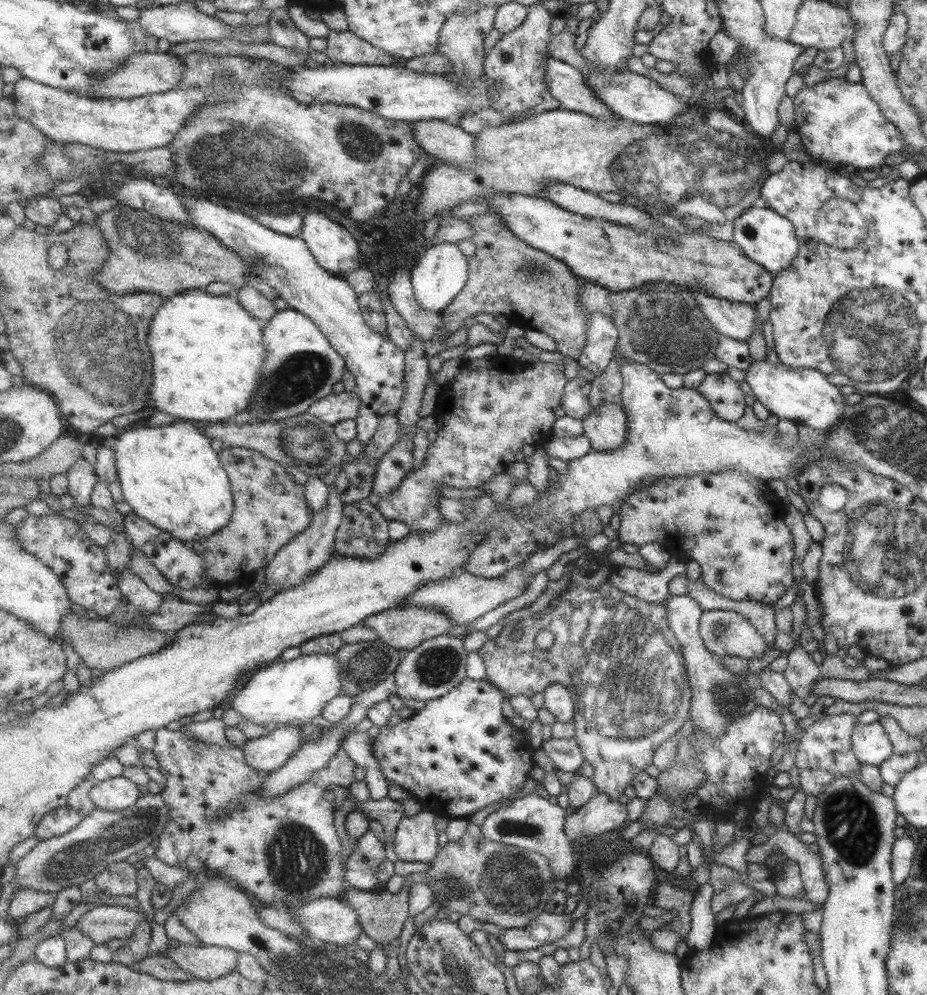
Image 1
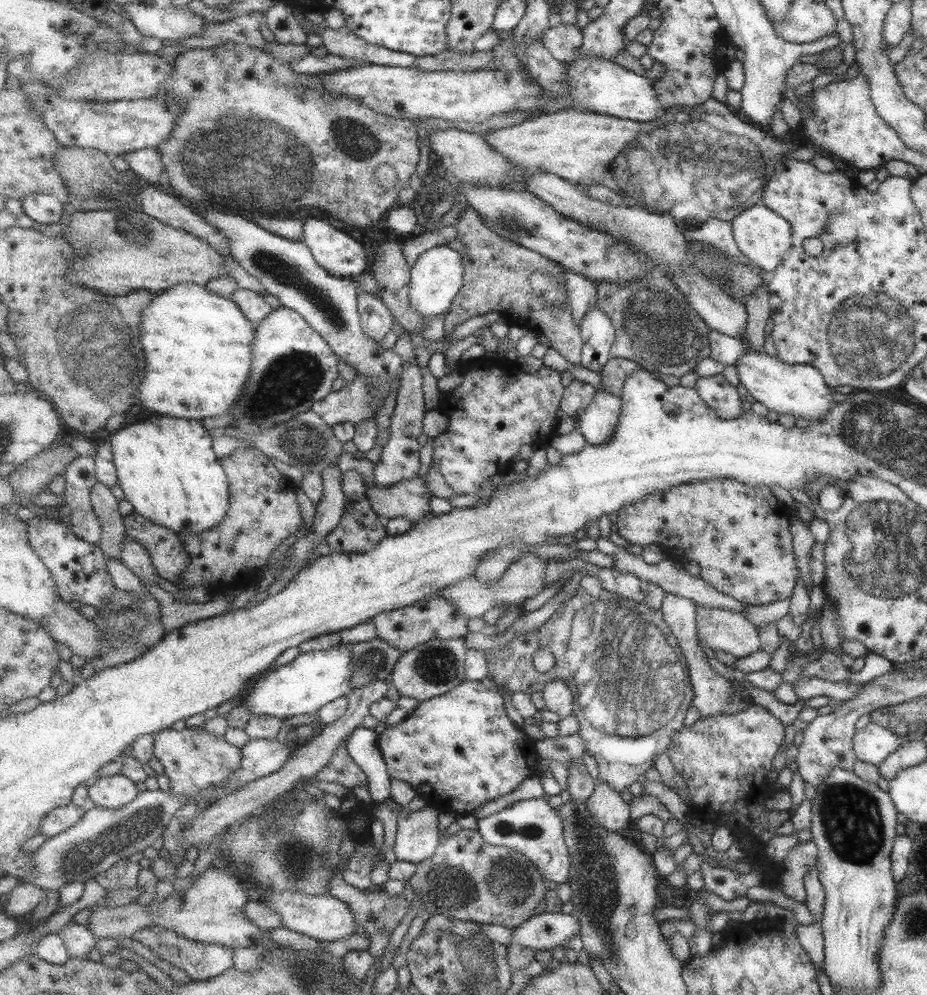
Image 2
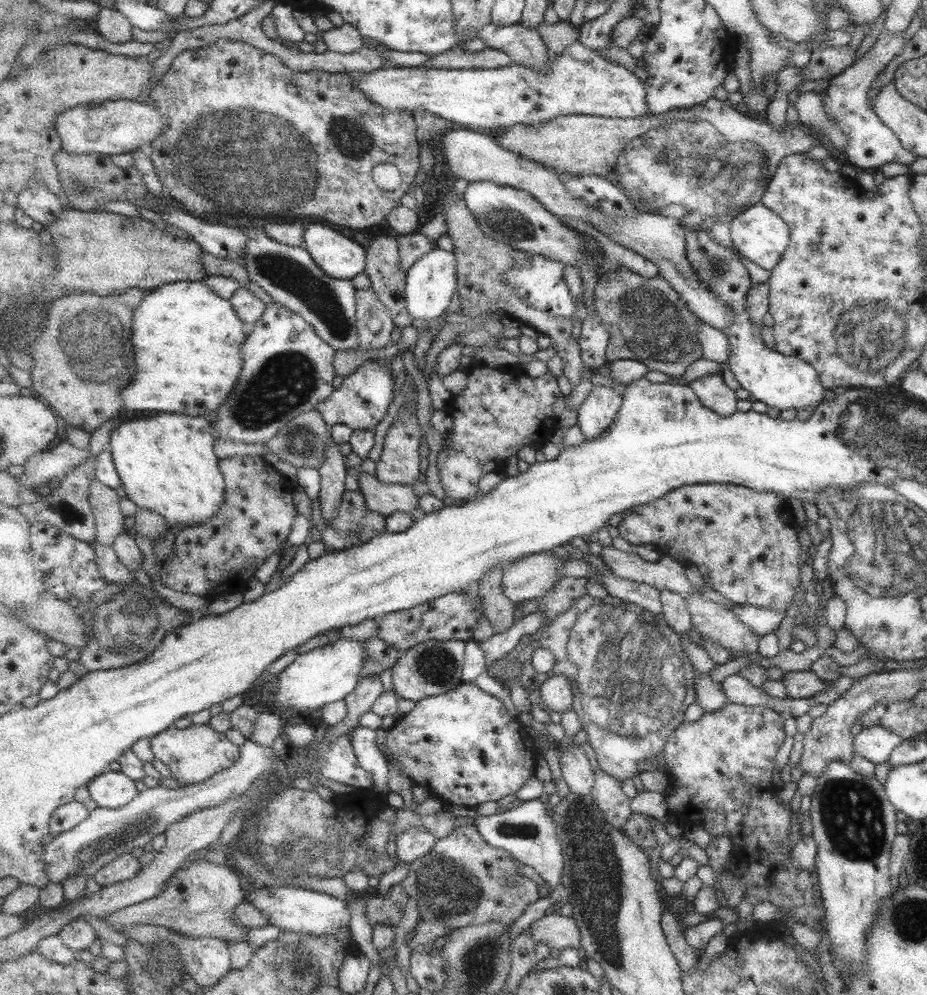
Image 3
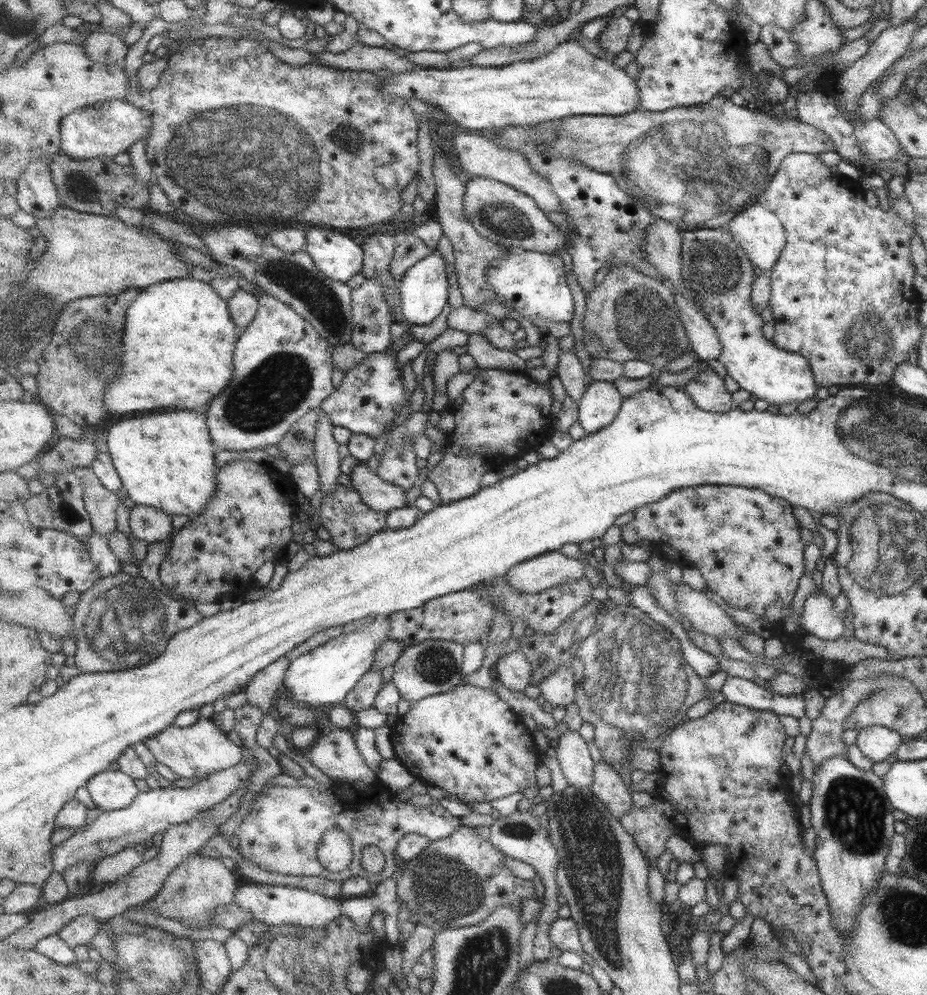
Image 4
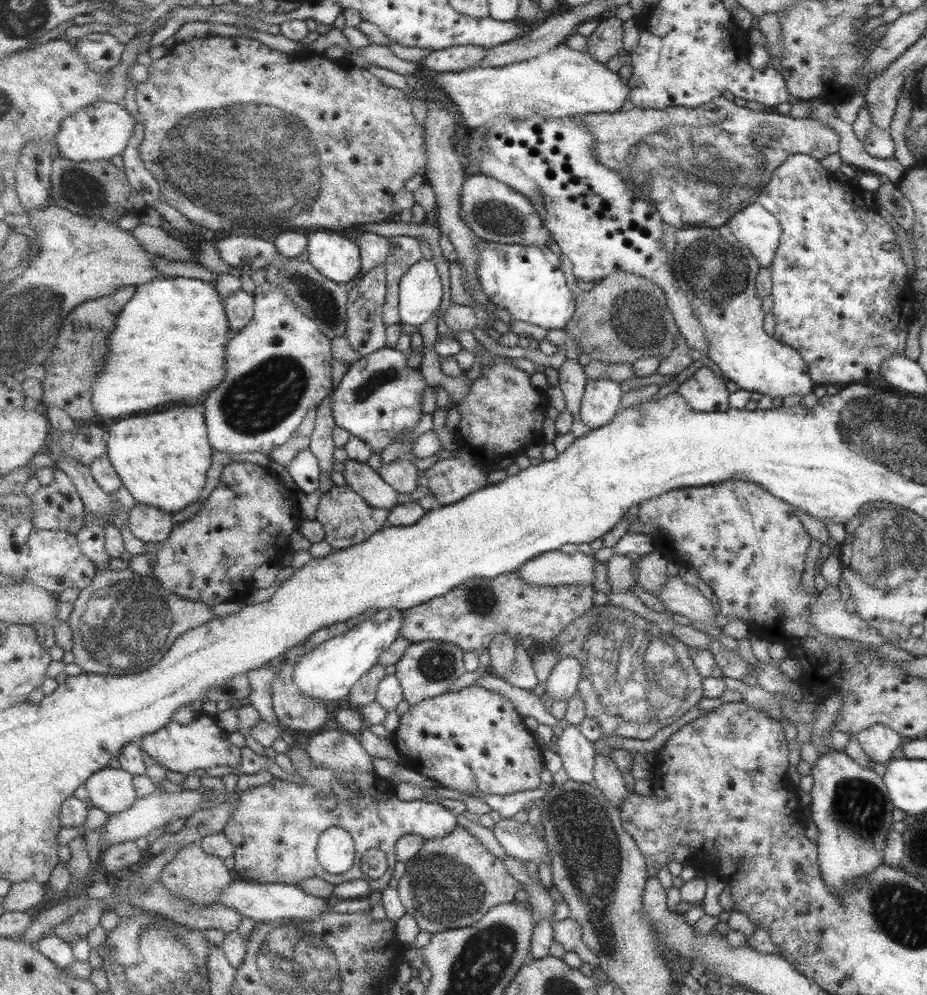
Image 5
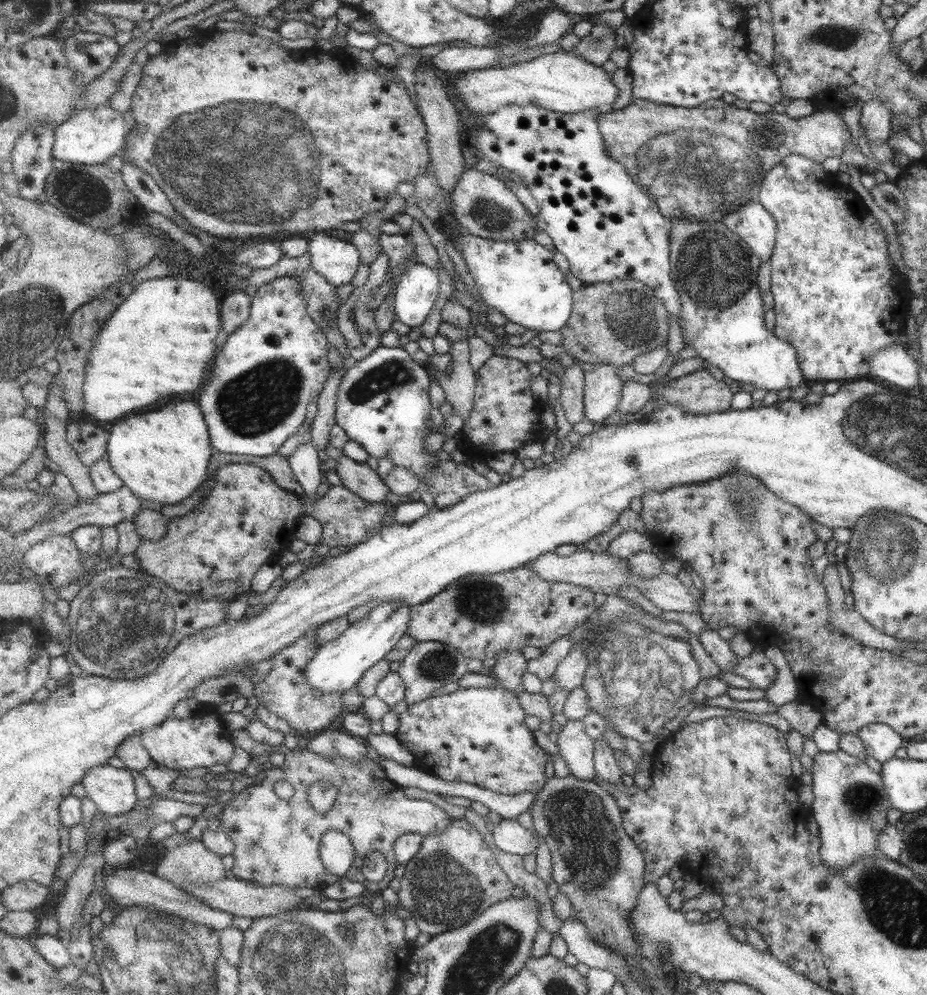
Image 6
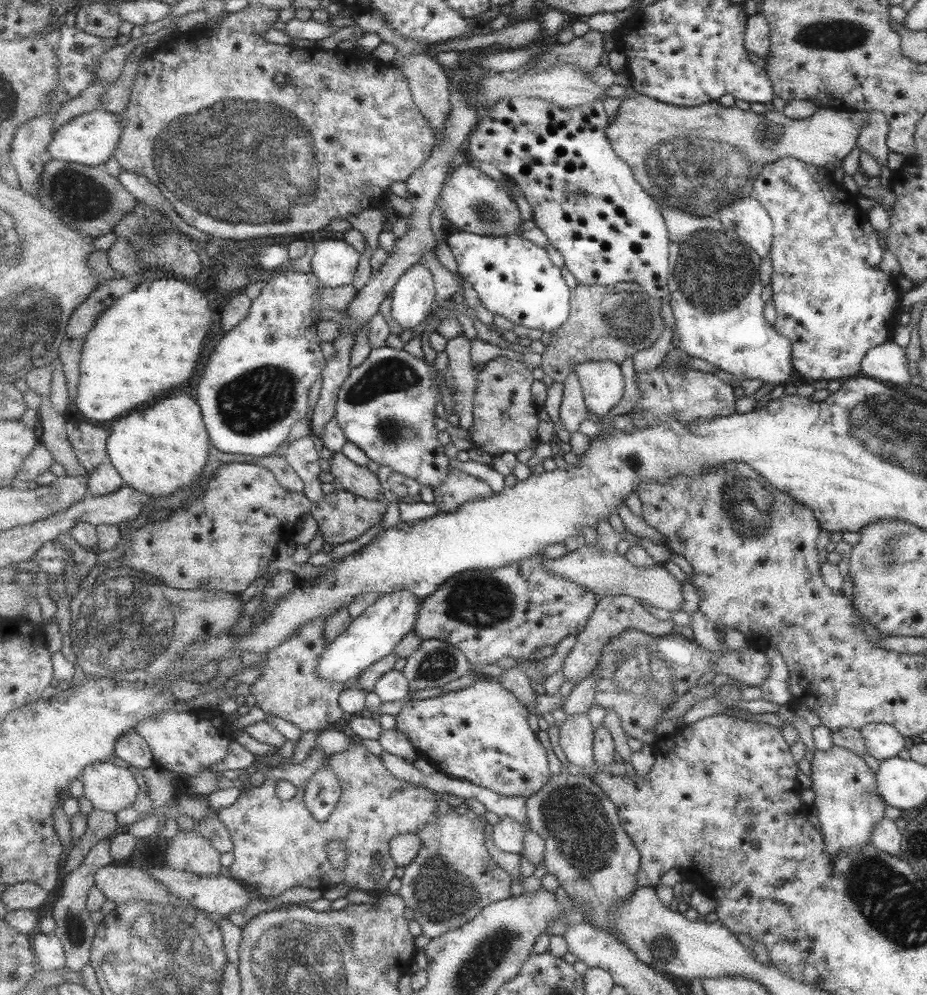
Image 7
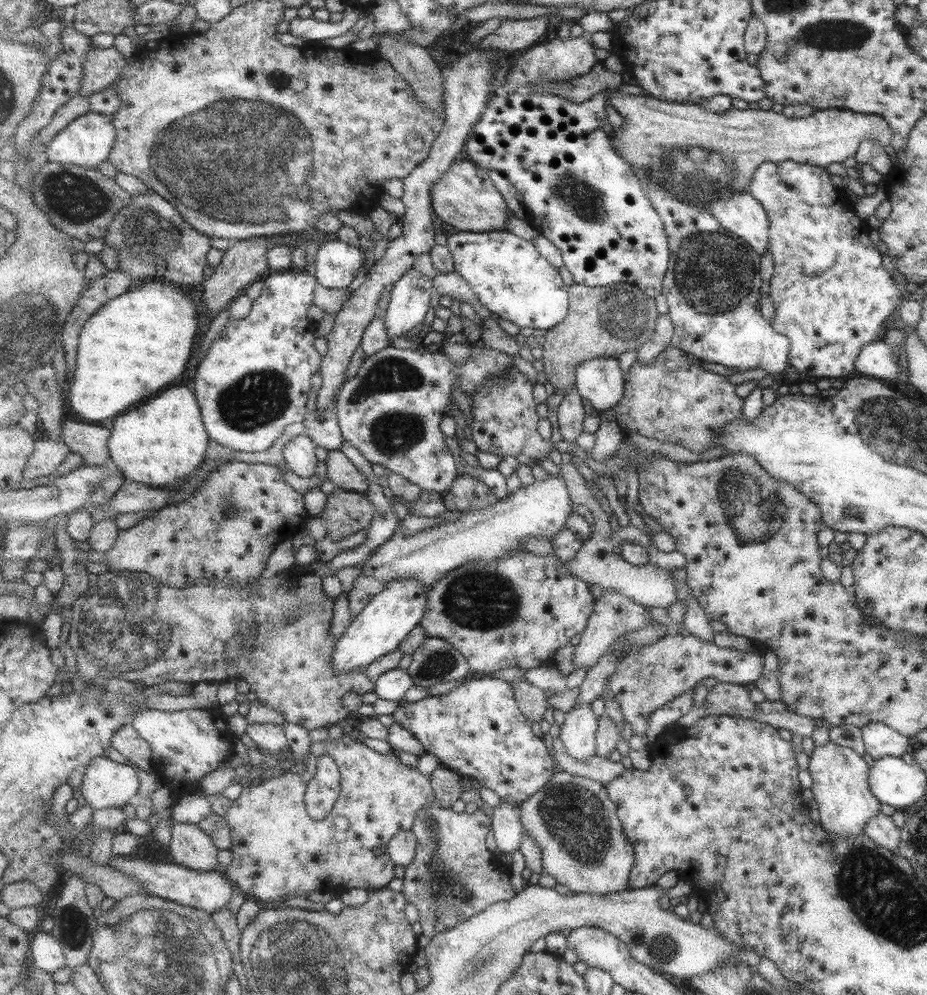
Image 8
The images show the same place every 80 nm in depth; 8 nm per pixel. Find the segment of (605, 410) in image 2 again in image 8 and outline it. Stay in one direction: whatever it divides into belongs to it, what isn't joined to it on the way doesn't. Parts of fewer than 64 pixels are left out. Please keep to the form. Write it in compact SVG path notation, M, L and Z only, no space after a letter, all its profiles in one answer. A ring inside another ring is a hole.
M603 357L582 363L575 376L575 388L597 412L612 409L625 394L626 374L620 360Z

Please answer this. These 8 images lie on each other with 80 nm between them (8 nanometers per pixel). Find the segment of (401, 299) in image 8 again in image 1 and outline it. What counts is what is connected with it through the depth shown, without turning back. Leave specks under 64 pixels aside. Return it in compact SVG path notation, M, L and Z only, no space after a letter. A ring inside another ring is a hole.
M444 242L429 247L411 269L412 285L419 305L423 306L424 310L443 314L464 290L469 280L469 269L469 259L459 250L457 243Z

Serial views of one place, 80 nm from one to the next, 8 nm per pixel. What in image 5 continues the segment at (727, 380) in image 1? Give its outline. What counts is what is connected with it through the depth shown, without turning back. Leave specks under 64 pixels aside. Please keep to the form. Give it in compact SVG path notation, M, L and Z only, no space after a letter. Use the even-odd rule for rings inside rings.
M706 367L696 370L676 392L697 412L727 412L731 408L727 384Z

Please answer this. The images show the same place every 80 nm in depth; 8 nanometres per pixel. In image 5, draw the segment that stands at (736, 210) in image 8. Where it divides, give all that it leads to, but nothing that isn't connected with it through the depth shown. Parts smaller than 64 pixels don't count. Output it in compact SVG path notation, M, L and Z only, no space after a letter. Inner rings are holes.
M758 202L748 204L745 210L738 212L728 222L732 233L768 268L779 246L780 223Z

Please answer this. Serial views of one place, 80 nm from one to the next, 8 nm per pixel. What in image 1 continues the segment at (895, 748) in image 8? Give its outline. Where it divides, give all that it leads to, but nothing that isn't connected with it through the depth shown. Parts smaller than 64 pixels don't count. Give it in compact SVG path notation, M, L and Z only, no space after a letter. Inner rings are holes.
M878 720L865 725L855 722L851 736L852 751L860 764L878 767L892 754L889 737L879 723Z

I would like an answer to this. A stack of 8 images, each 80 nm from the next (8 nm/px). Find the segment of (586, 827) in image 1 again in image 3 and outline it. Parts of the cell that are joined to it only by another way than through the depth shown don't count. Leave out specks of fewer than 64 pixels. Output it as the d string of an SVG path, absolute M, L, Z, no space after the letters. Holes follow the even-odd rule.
M600 766L596 769L596 784L590 794L597 808L605 814L613 828L623 829L627 820L633 816L632 800L623 792L623 784Z

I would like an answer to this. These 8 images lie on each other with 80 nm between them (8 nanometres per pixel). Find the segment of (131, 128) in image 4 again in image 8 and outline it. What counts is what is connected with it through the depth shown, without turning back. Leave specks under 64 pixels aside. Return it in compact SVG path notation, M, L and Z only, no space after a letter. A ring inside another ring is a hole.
M87 113L69 124L59 133L53 142L45 149L48 162L71 164L87 169L97 169L107 162L117 138L117 131L111 116L100 113Z

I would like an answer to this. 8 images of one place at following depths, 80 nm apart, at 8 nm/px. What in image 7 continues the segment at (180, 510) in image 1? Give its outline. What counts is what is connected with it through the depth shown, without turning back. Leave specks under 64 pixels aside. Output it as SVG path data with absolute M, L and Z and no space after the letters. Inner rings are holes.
M193 392L174 394L175 396L171 398L157 401L157 404L150 406L147 410L129 413L129 416L121 418L119 422L113 422L115 426L112 426L112 433L108 439L110 462L117 467L125 484L153 497L169 496L183 486L191 484L203 472L212 446L197 397L193 396Z

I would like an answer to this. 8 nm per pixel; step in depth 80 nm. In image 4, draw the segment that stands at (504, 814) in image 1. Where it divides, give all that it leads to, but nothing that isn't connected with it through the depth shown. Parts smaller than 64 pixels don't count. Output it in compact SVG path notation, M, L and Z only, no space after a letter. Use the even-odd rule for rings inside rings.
M532 805L531 808L524 813L518 811L511 816L500 816L489 827L489 837L493 846L501 850L505 855L531 865L542 878L543 884L545 885L546 907L537 918L538 927L536 928L536 937L533 940L534 958L538 962L553 958L552 948L554 944L552 939L549 938L549 933L551 933L553 923L559 919L559 908L561 908L561 904L557 902L557 896L559 896L561 892L557 882L559 851L557 851L557 848L551 843L549 830L541 828L538 818L531 816L533 807Z

